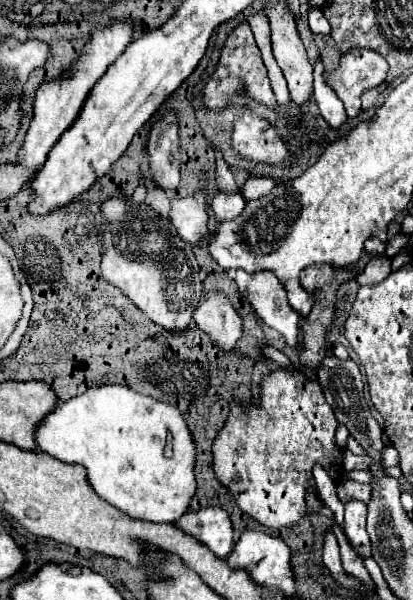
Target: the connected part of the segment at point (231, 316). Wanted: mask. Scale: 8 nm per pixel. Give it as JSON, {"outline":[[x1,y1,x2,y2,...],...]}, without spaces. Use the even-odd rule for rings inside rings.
{"outline":[[221,290,205,292,193,318,197,326,213,338,215,346,223,350,235,348,235,342,241,338,243,320]]}

